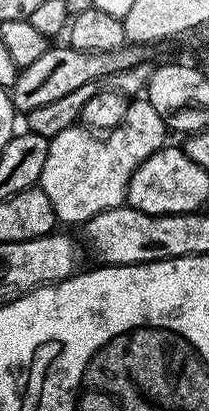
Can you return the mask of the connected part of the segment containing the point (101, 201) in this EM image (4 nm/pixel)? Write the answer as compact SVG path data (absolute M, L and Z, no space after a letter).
M135 98L128 103L123 121L111 132L98 136L76 126L50 137L49 158L45 158L39 184L53 202L56 221L82 226L89 218L120 207L126 201L129 180L145 158L168 143L167 136L169 129L161 114L147 99Z

